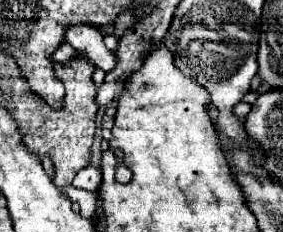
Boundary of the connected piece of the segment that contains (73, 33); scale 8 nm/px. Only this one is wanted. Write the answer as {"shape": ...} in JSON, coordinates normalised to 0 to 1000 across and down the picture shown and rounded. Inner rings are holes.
{"shape":[[[237,108],[230,116],[230,159],[237,185],[272,211],[279,228],[300,228],[307,254],[336,280],[357,289],[364,306],[385,306],[392,280],[406,280],[406,237],[371,203],[364,159],[343,116],[329,108]]]}

